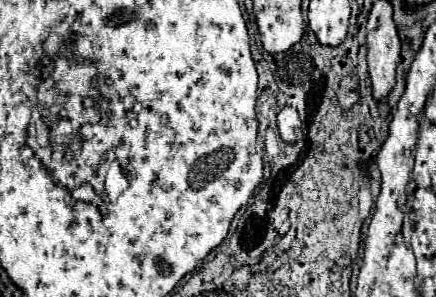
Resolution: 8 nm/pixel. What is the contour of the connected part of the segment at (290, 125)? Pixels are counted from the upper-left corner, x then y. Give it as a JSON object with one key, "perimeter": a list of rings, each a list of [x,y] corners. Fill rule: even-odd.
{"perimeter":[[[283,107],[277,113],[277,129],[279,129],[283,141],[287,141],[287,143],[295,143],[295,141],[299,141],[299,137],[303,137],[301,121],[293,107]]]}

